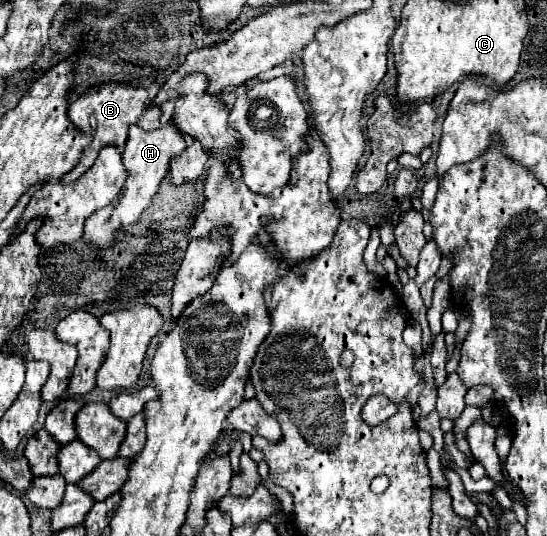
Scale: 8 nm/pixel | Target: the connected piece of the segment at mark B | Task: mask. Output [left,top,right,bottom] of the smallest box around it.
[63,82,149,184]

